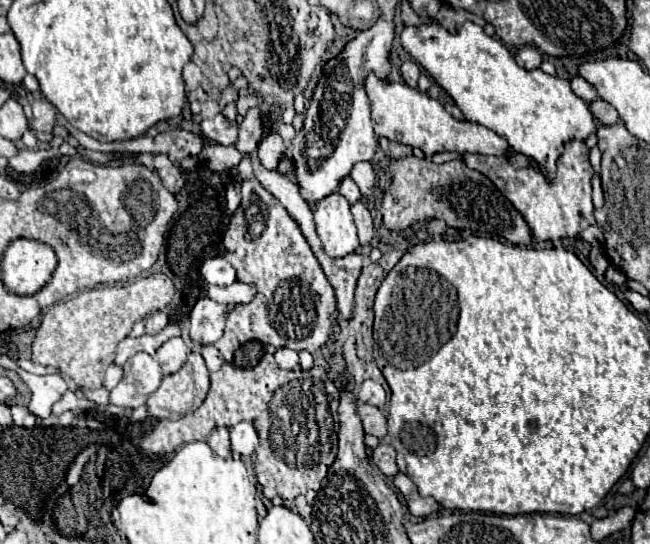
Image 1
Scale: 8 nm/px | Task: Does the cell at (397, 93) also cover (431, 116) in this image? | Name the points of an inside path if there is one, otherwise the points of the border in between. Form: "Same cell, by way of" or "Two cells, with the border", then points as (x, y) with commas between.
Same cell, by way of (427, 106)

